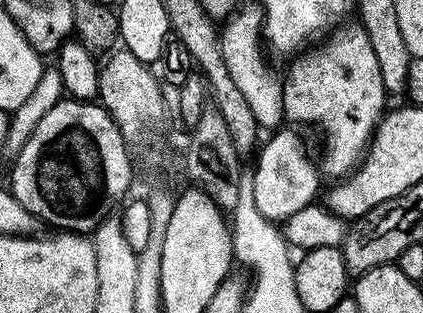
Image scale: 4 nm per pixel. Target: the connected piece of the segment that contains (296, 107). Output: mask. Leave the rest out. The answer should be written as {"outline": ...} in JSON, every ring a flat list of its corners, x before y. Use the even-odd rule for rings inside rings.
{"outline":[[354,22,351,28,337,32,333,33,335,36,327,44,322,44,319,48,311,47,293,57,294,62,282,80,282,115,294,124,315,124,326,135,326,145,322,148,321,175,345,178,361,164,370,137,387,111,388,93,384,86,384,77,380,75,380,62,376,62,372,42,368,42,368,34,361,23]]}

